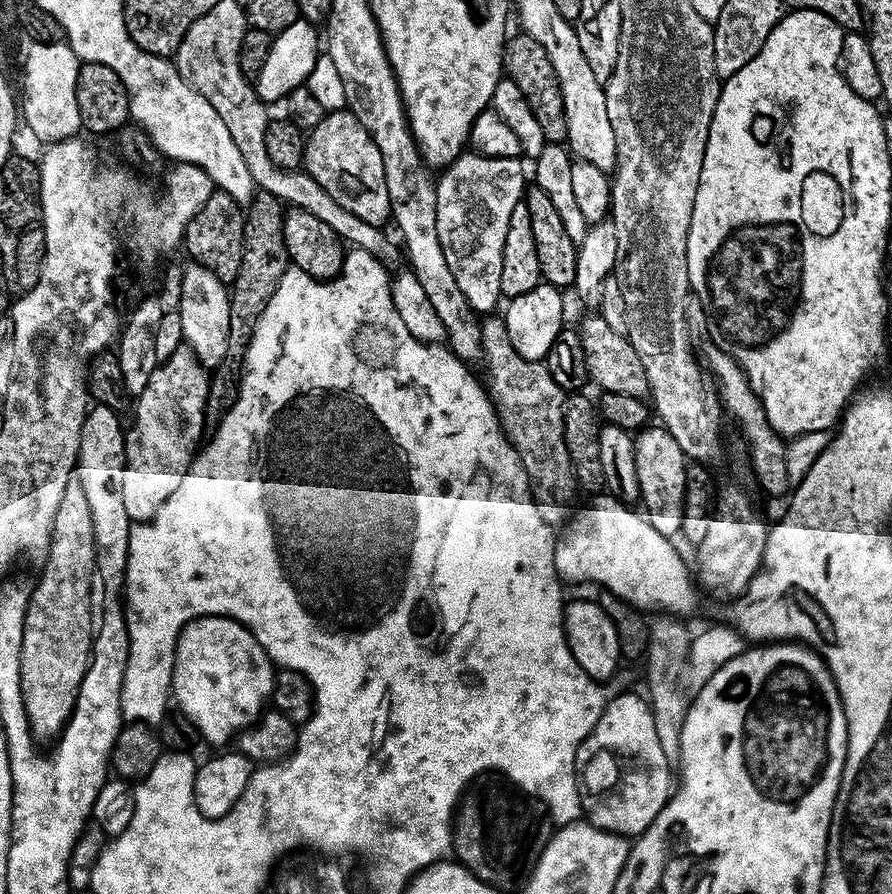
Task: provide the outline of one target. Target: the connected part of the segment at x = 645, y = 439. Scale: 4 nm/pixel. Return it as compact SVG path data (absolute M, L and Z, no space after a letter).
M648 426L635 437L640 500L652 504L650 519L658 534L669 538L681 535L684 518L684 491L688 464L684 452L662 426Z

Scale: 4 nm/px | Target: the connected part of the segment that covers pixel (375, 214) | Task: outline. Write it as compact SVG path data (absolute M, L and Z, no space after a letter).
M329 111L324 120L307 133L303 167L326 194L330 194L330 198L342 206L342 210L358 214L362 222L384 226L392 220L386 170L382 170L382 154L378 154L374 138L370 138L366 126L362 126L352 112Z

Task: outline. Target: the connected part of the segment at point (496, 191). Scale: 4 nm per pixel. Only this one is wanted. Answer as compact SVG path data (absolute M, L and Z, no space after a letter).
M468 150L443 169L435 181L438 242L442 242L446 266L450 266L450 274L454 274L454 282L458 282L458 290L462 290L472 311L477 314L495 313L496 303L502 300L502 250L506 246L506 230L510 230L510 214L514 214L514 206L522 202L526 191L524 168L520 163L519 159L481 156L475 150Z

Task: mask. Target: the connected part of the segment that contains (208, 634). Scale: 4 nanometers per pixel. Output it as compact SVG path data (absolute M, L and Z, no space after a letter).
M199 616L184 625L176 643L171 695L181 708L187 723L200 727L200 732L212 744L224 744L237 730L245 729L261 715L265 702L271 697L276 672L272 659L254 638L254 634L231 616Z

